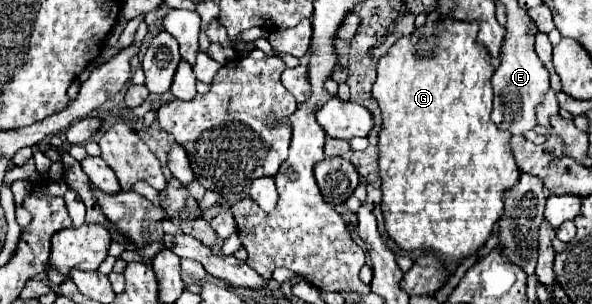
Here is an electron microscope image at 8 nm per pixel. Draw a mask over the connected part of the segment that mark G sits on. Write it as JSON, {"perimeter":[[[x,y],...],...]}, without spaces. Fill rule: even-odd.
{"perimeter":[[[456,19],[426,21],[414,33],[398,39],[388,49],[388,53],[382,55],[382,59],[378,63],[378,77],[372,87],[372,97],[378,101],[380,111],[382,111],[382,129],[380,129],[380,139],[378,139],[378,167],[380,167],[380,179],[382,179],[380,207],[382,207],[382,215],[386,221],[386,231],[402,251],[416,251],[416,249],[432,251],[438,257],[452,259],[456,263],[462,263],[464,259],[468,259],[472,255],[478,255],[478,251],[488,241],[494,225],[500,221],[500,217],[504,213],[504,193],[510,187],[514,187],[520,179],[518,165],[514,163],[514,157],[510,155],[510,147],[508,147],[508,141],[512,135],[508,131],[500,131],[496,127],[496,123],[490,119],[492,99],[494,99],[490,77],[496,71],[496,63],[488,55],[488,51],[476,43],[476,33],[478,33],[478,27],[474,27],[472,23],[456,21]]]}

